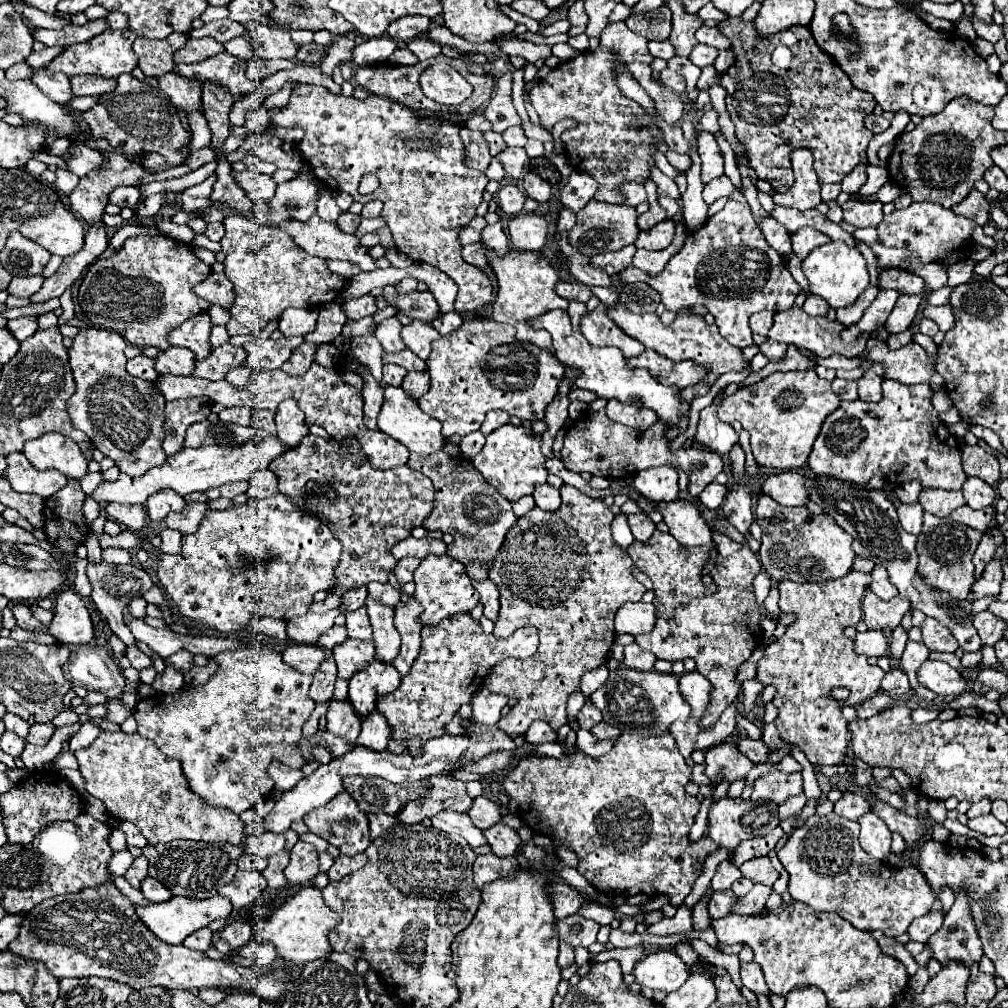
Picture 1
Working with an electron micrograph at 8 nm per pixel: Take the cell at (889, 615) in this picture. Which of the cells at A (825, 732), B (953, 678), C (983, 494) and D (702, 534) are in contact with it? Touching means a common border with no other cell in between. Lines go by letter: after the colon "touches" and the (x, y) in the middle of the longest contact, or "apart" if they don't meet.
A: touches (861, 604)
B: apart
C: apart
D: apart

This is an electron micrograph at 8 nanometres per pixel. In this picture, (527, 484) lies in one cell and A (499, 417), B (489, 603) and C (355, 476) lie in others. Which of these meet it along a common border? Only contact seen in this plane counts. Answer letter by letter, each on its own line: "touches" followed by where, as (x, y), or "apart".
A: touches (497, 428)
B: apart
C: apart

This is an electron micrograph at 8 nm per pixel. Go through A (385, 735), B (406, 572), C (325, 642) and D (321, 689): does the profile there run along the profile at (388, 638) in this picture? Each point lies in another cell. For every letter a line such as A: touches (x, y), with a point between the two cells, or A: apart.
A: apart
B: apart
C: apart
D: apart

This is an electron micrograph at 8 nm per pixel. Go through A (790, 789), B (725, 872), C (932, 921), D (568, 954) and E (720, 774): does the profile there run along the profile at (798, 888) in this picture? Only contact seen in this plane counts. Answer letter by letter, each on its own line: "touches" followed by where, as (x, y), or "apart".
A: apart
B: apart
C: touches (917, 918)
D: apart
E: apart

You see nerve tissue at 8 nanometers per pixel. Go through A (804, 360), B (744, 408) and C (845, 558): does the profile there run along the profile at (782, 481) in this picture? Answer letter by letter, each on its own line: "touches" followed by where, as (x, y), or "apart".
A: apart
B: touches (791, 469)
C: touches (780, 503)

